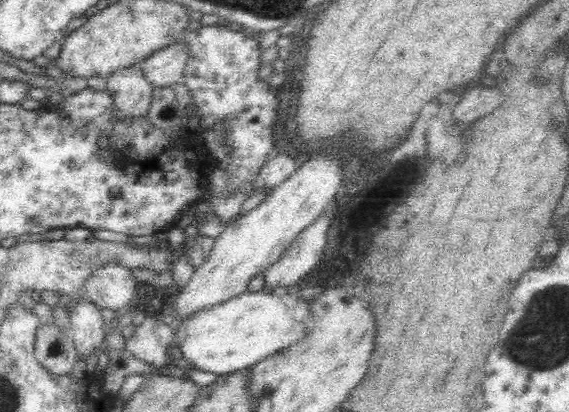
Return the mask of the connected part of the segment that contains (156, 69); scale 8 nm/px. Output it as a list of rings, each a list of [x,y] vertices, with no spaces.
[[[176,41],[141,60],[142,76],[153,89],[172,86],[174,81],[181,79],[184,61],[186,48]]]

